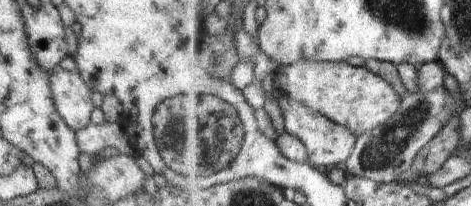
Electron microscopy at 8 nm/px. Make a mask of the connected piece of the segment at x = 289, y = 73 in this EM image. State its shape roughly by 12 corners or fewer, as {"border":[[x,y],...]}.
{"border":[[302,59],[281,67],[290,99],[358,139],[405,98],[366,65]]}

